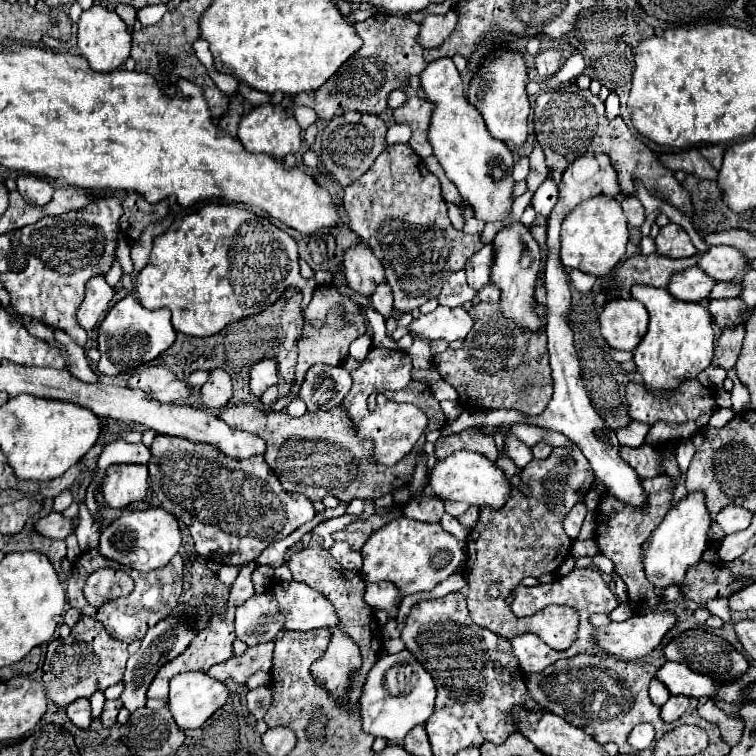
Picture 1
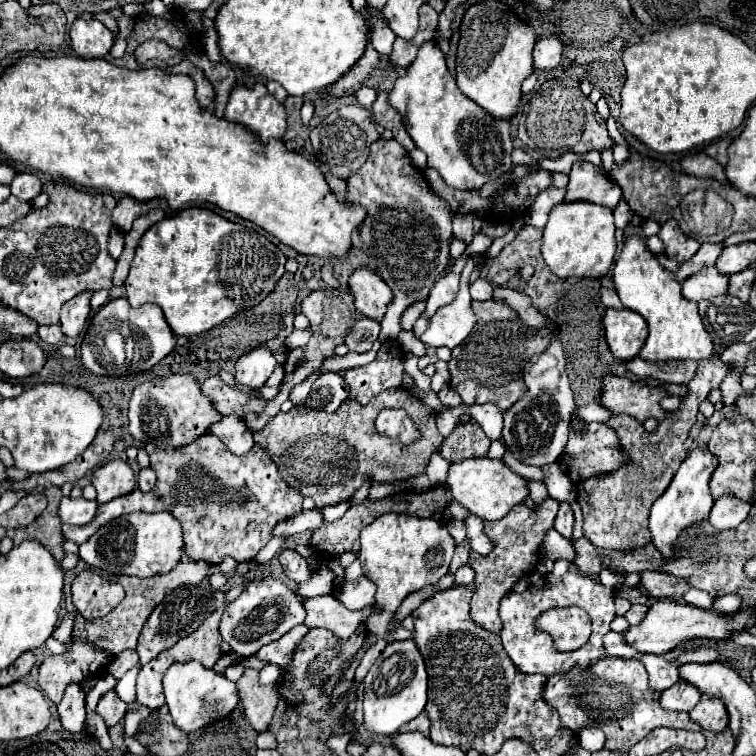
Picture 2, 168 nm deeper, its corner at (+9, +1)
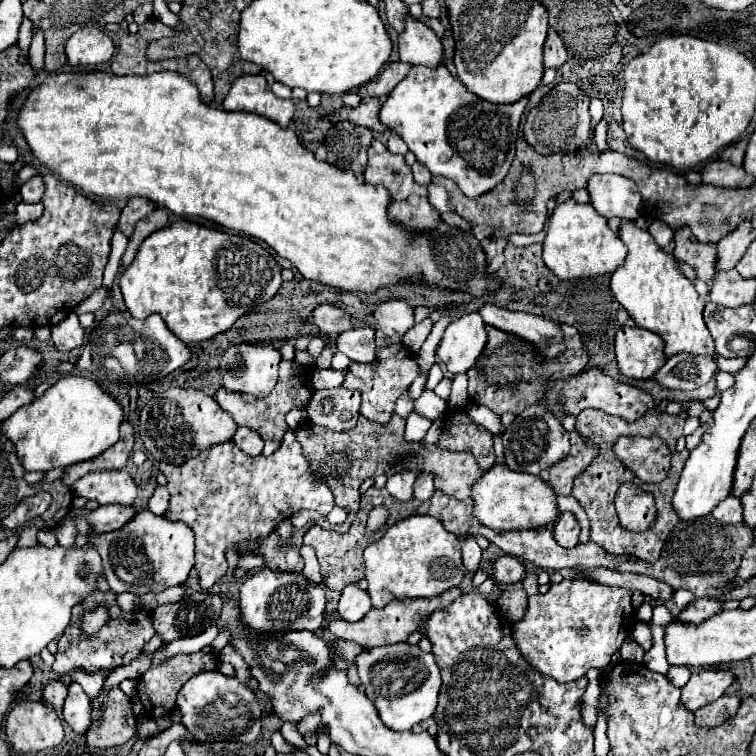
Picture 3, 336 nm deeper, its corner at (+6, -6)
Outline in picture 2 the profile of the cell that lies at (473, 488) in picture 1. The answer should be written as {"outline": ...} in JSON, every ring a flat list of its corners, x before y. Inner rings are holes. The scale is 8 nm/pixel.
{"outline":[[470,458,450,464,448,488,464,508,480,516,482,520,500,520,516,504,522,504,530,496,526,478,512,472,502,460,490,460,490,458]]}

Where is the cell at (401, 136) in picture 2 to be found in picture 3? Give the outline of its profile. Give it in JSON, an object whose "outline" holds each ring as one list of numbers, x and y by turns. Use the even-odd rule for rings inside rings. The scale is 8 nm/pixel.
{"outline":[[365,97,363,103,357,107,357,109,351,109,351,107,345,107,341,109,339,113,333,115,335,121,341,121,341,119,351,119,353,123,359,123,363,127,369,127,373,131,387,131,387,127,383,123,379,123,379,111,381,111,381,101,377,97]]}

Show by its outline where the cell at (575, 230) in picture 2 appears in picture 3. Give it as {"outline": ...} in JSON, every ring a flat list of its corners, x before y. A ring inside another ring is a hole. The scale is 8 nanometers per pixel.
{"outline":[[569,199,555,207,543,241,543,261,560,280,613,273,625,261,625,255,627,247,619,235,609,229,607,219,601,217,589,203,575,203]]}

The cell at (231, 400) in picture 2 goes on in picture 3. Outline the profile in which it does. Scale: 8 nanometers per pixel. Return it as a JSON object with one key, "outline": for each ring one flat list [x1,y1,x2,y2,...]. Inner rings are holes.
{"outline":[[281,361,281,369,279,369,279,381,275,385,275,389,263,397,263,399,255,399,251,395,243,395,243,393,233,393,233,391,227,391,223,387,217,389,217,393,213,395,213,399,235,419,237,425,245,425,253,431,257,431,263,439,279,439,283,437,283,431,287,429,287,423,285,423,285,413,293,407,301,407,301,405,307,405,311,393,313,393,313,387,311,387,311,381,309,381,309,375,311,375,311,369,305,369,305,379,303,379,303,367,299,367,299,373,297,375,291,375,291,363,289,361]]}

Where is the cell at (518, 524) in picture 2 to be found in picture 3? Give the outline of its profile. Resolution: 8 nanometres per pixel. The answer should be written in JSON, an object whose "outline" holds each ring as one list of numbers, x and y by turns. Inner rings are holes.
{"outline":[[503,555,493,563,493,571,491,571,491,579,495,581,495,585,499,587,507,587,513,583,523,581,525,577,525,565,511,555]]}

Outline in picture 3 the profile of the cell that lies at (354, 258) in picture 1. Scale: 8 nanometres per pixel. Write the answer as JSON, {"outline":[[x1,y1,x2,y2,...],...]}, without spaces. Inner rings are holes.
{"outline":[[391,299,391,301,383,301,379,305,375,305,373,317,377,321,375,325,375,343,377,347,387,347,393,343,401,343,403,333,413,327,413,307,407,305,403,299]]}

